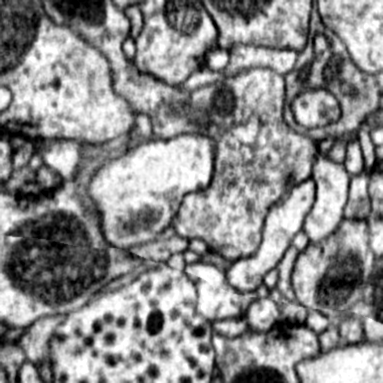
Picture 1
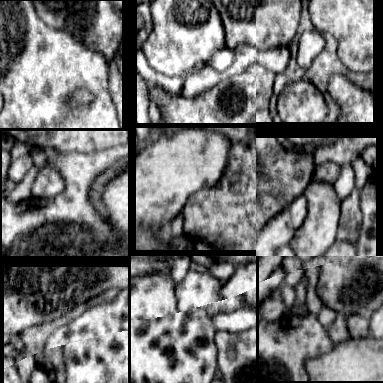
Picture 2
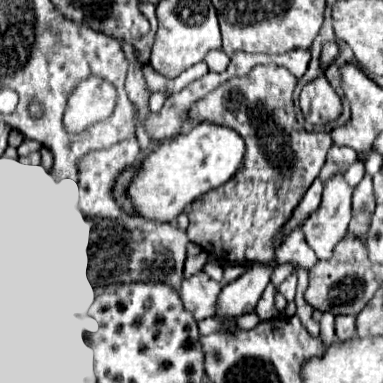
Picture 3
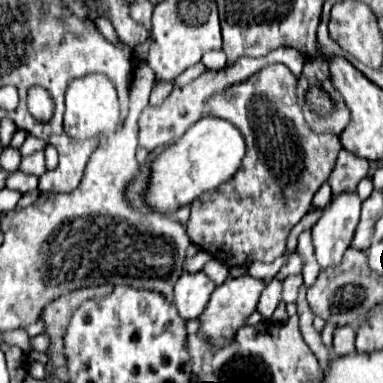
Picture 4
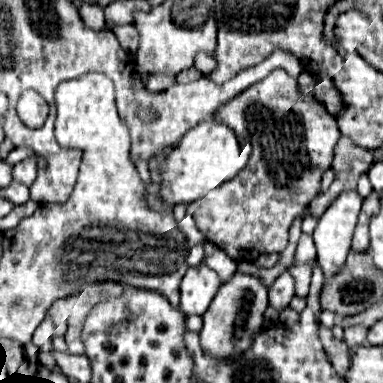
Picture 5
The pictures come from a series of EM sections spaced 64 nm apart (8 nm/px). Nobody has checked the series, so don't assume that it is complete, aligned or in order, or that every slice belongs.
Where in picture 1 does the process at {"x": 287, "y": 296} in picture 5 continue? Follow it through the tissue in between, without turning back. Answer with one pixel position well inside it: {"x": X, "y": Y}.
{"x": 263, "y": 316}

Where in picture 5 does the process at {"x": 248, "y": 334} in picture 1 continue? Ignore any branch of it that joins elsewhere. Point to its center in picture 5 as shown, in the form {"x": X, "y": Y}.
{"x": 286, "y": 371}

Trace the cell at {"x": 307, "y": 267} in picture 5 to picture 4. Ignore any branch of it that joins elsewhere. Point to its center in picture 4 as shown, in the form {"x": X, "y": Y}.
{"x": 292, "y": 284}

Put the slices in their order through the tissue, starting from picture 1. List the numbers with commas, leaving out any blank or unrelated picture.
1, 2, 3, 4, 5

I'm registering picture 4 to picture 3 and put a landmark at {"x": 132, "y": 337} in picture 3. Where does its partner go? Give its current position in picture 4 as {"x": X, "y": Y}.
{"x": 127, "y": 337}

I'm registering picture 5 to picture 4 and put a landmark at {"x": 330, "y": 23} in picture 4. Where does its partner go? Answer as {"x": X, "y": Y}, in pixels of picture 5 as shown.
{"x": 332, "y": 26}

